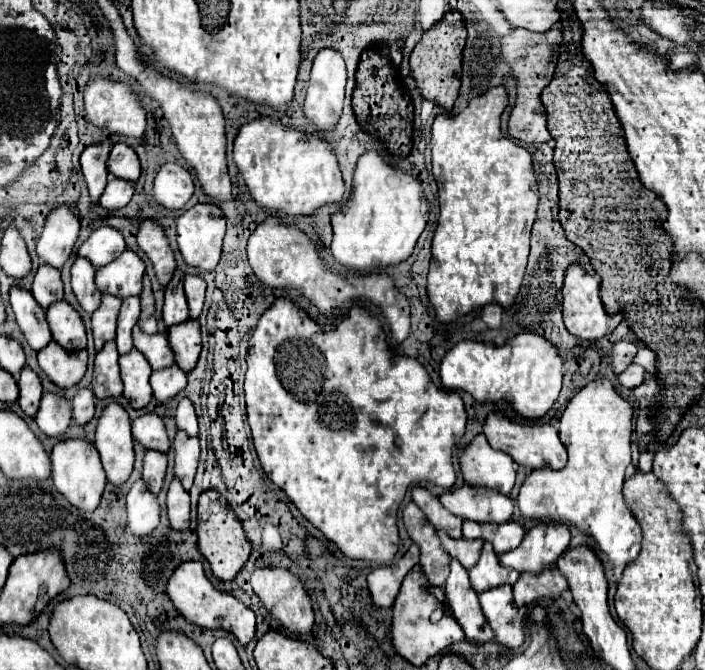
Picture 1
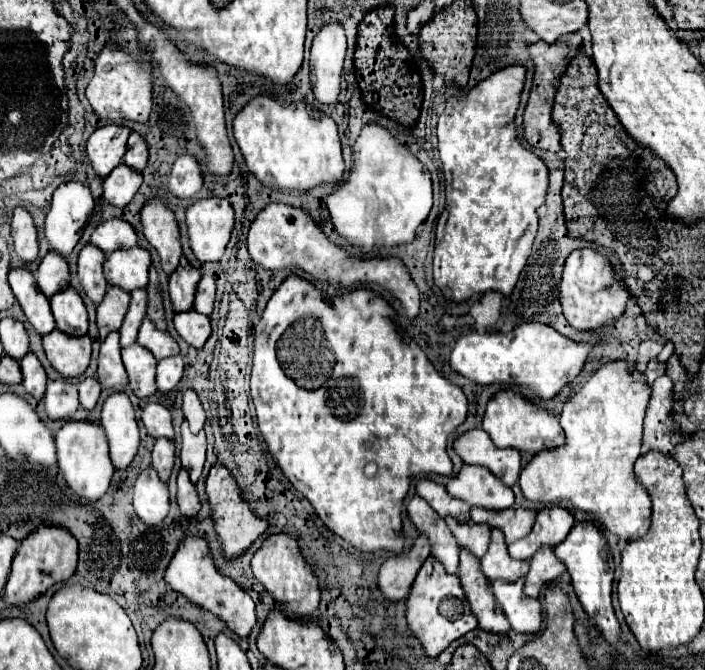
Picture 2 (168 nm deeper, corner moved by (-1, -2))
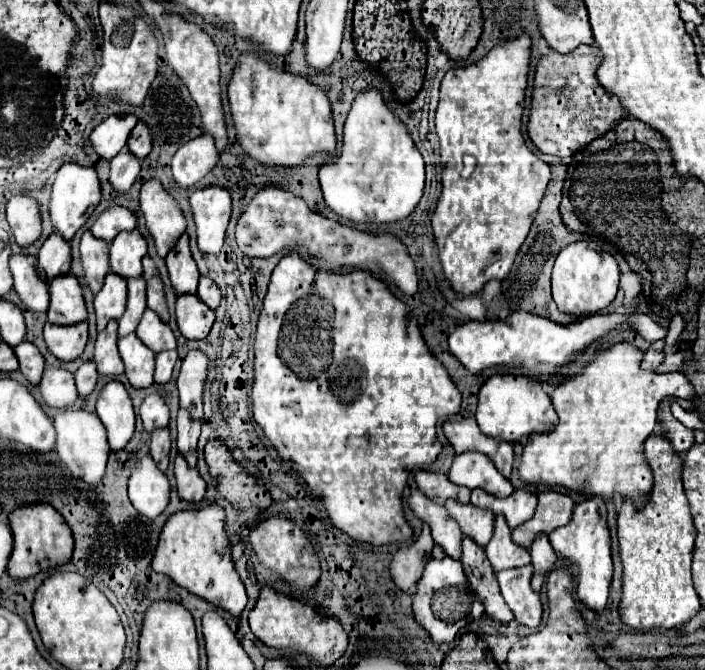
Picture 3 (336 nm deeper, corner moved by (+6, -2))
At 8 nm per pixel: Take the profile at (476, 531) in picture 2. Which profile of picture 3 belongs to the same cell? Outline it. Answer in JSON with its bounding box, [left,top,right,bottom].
[446,501,494,547]

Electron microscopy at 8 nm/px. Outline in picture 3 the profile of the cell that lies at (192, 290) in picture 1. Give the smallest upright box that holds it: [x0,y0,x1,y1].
[198,277,220,309]

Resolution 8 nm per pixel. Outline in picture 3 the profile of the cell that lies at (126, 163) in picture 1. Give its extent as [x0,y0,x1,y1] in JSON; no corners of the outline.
[128,121,152,159]

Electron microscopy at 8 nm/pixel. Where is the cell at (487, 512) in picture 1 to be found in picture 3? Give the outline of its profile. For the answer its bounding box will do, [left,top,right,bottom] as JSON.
[448,453,514,497]

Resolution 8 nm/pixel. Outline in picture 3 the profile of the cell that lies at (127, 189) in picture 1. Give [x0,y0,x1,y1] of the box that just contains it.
[110,149,140,193]

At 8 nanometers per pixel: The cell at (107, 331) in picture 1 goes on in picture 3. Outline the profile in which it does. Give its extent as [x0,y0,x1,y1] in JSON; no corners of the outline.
[94,273,126,331]

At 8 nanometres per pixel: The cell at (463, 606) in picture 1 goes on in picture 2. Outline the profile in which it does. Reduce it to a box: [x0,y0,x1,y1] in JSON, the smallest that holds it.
[457,549,511,633]

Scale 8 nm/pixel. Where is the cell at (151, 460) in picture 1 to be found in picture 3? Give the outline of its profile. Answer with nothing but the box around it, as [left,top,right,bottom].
[150,429,170,471]

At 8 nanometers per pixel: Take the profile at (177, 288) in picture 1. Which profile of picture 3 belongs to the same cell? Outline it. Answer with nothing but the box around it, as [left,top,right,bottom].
[166,233,200,295]

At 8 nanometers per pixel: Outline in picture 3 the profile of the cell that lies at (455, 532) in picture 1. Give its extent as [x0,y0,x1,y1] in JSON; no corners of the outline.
[416,471,470,505]

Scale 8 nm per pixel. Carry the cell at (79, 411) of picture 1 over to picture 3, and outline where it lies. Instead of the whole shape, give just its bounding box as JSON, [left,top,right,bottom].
[74,361,98,397]

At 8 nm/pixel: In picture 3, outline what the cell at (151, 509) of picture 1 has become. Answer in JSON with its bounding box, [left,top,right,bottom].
[128,455,170,519]

